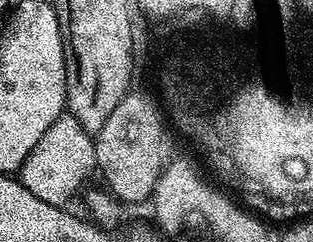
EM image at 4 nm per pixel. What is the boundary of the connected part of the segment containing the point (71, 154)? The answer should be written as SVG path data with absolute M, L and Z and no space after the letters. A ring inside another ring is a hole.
M64 114L57 118L57 122L53 122L53 126L49 126L49 130L45 130L45 134L41 134L41 140L37 142L37 146L33 146L29 158L25 158L25 162L20 166L17 179L25 186L25 190L29 190L29 194L37 194L41 202L63 206L68 203L66 200L78 190L83 179L93 172L94 168L95 142L92 133L83 129L78 116Z

